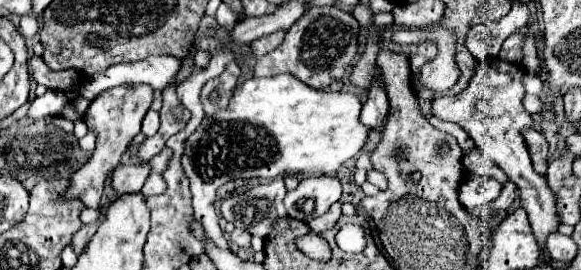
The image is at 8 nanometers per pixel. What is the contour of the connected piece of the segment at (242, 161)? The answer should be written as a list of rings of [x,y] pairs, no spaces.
[[[276,75],[268,79],[252,77],[238,85],[228,101],[228,107],[218,109],[212,117],[206,117],[202,125],[186,139],[184,143],[184,155],[182,155],[182,169],[190,181],[192,191],[192,207],[194,217],[204,225],[206,235],[218,243],[218,247],[230,247],[228,239],[224,237],[218,215],[214,209],[214,197],[216,189],[232,179],[263,178],[273,180],[282,175],[332,175],[338,171],[338,167],[348,161],[350,157],[356,157],[364,141],[370,133],[368,127],[364,127],[358,119],[360,115],[360,101],[350,91],[330,93],[330,91],[316,91],[306,87],[302,81],[294,79],[292,75]]]

